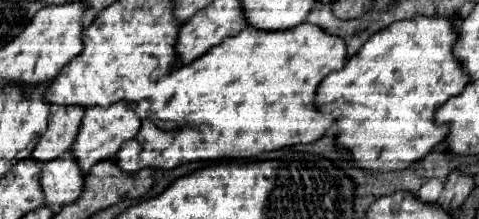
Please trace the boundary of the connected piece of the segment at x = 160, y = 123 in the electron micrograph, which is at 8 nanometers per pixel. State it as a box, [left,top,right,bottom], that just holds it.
[115,22,347,172]

